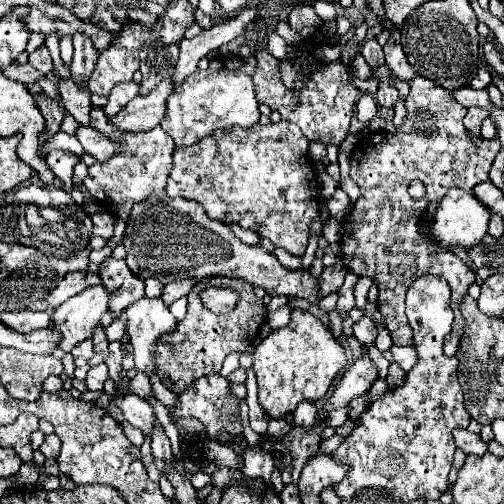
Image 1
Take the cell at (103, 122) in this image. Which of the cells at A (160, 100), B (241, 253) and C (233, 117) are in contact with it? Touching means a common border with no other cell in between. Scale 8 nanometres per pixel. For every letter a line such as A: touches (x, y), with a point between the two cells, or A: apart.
A: touches (130, 131)
B: touches (143, 200)
C: touches (168, 135)

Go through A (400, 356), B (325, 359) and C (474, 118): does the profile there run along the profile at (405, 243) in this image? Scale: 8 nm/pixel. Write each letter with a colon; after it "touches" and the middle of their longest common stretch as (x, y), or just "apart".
A: touches (403, 345)
B: apart
C: touches (467, 129)

